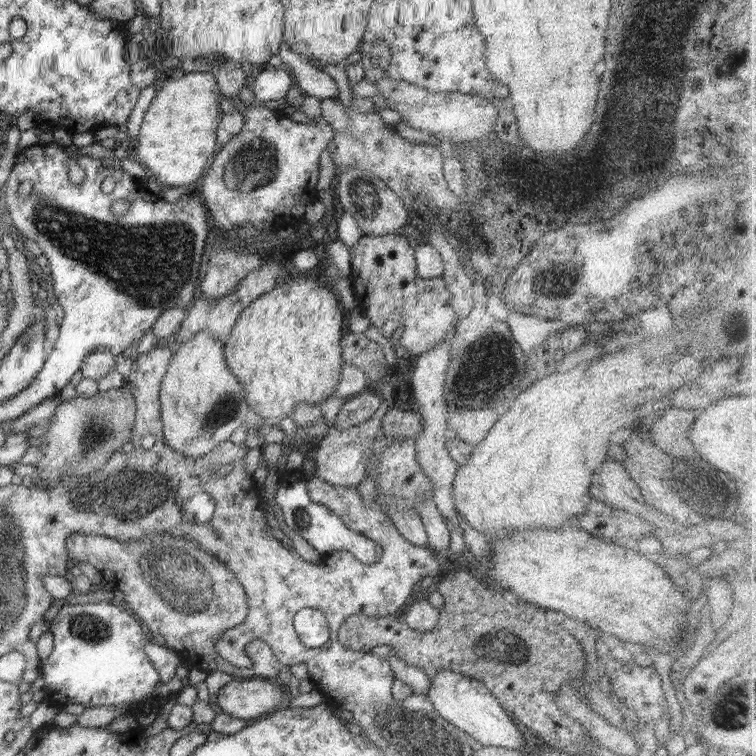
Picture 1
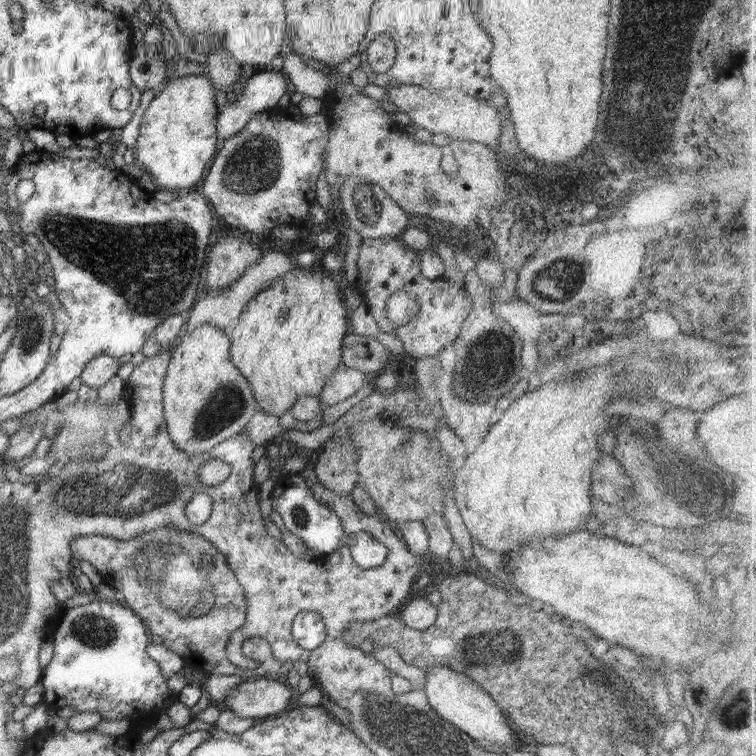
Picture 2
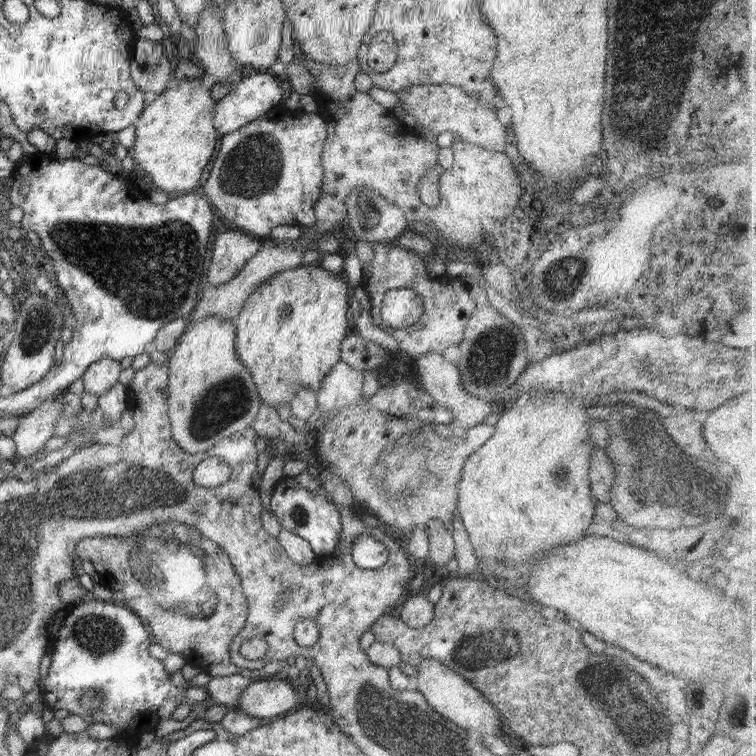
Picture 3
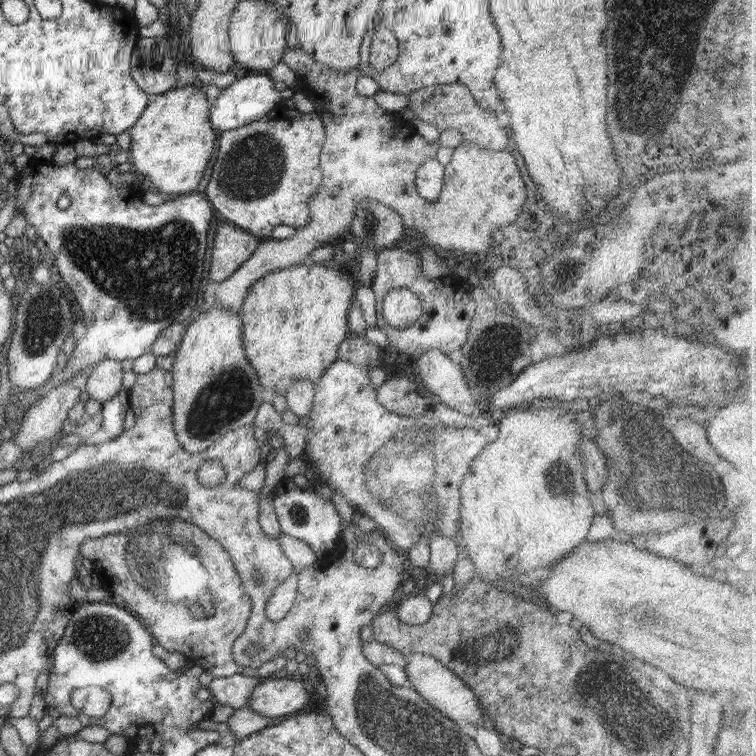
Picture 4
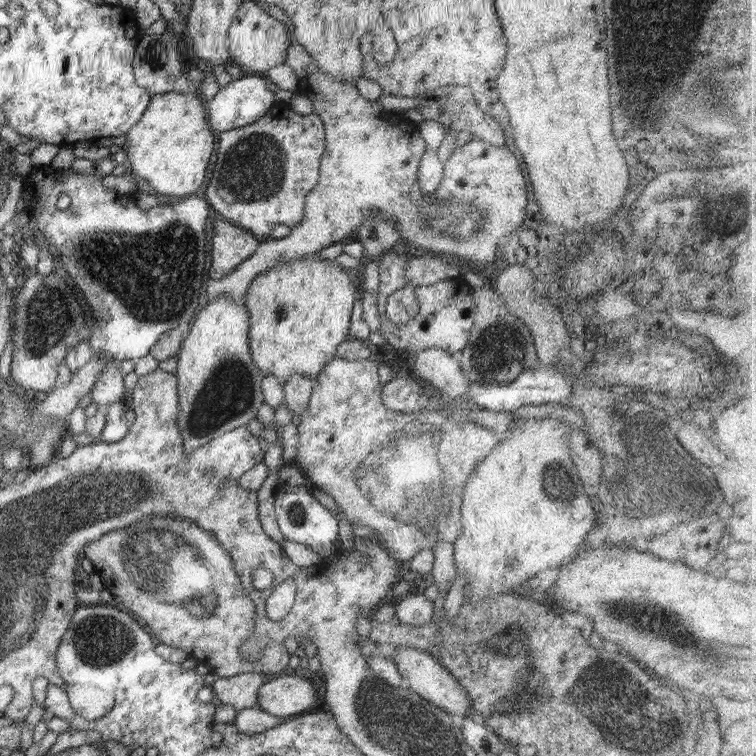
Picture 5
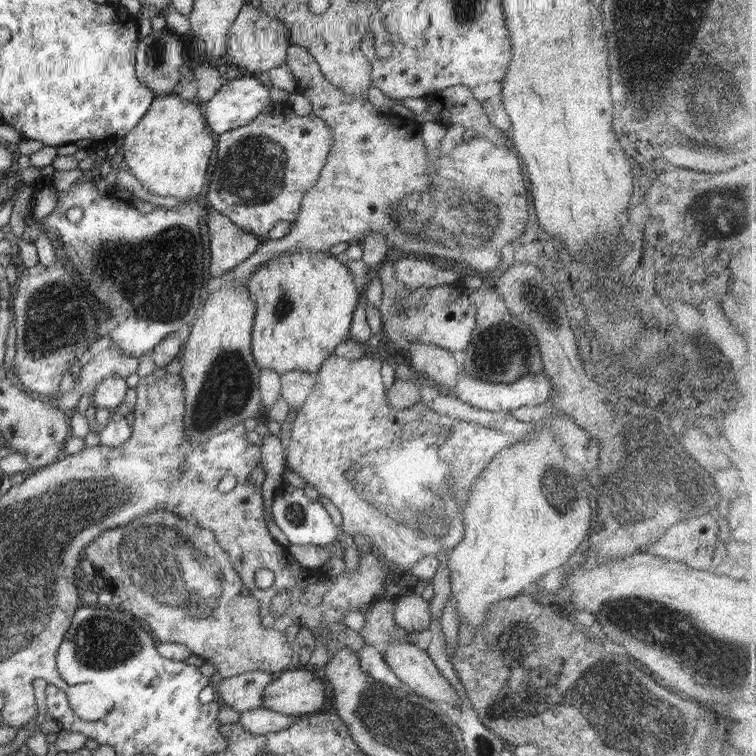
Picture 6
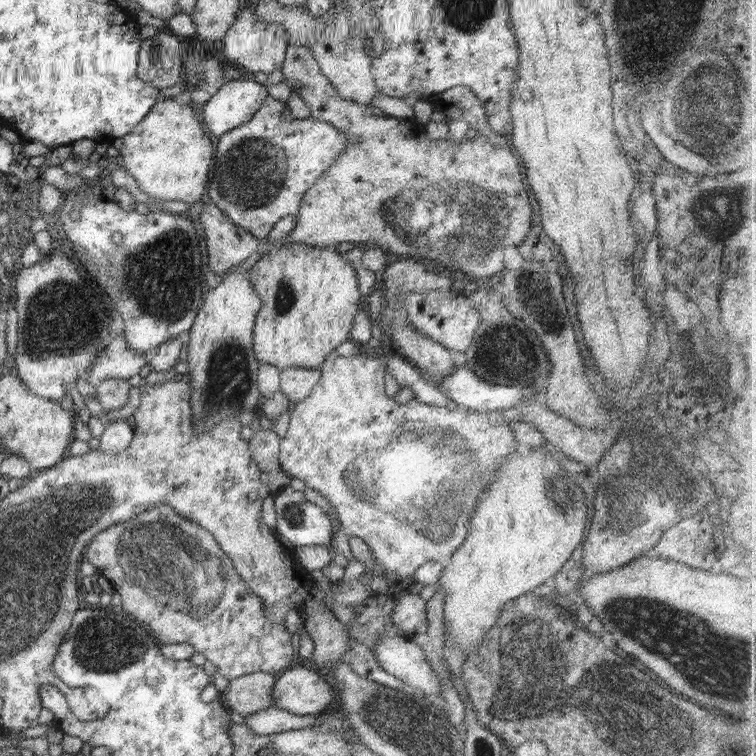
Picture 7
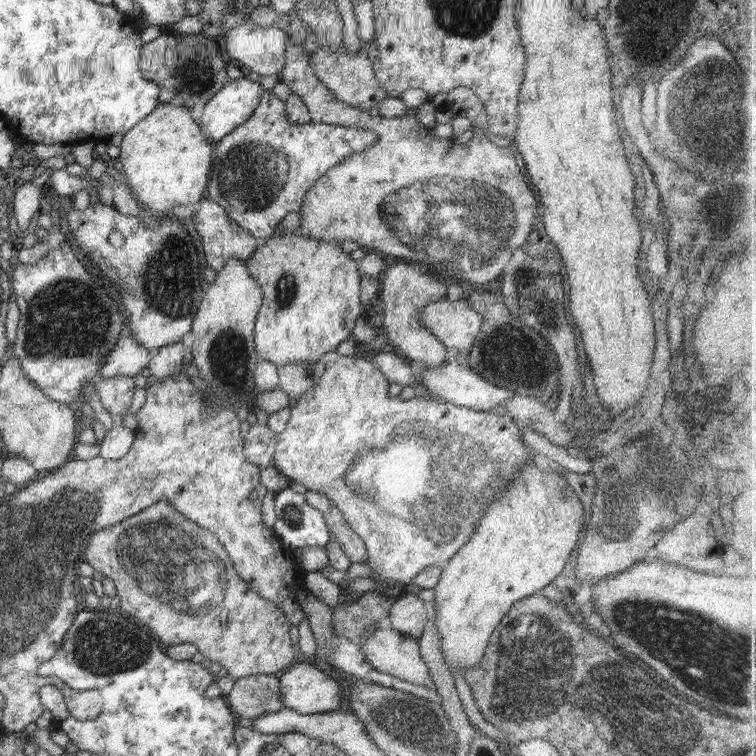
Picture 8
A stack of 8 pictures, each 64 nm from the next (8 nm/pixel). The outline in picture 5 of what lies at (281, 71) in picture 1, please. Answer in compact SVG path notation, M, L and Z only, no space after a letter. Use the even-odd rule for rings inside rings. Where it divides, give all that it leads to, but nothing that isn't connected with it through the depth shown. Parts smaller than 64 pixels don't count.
M246 73L242 78L230 81L227 86L218 90L214 100L204 103L210 128L219 134L256 122L269 108L272 108L275 93L268 90L263 74Z

